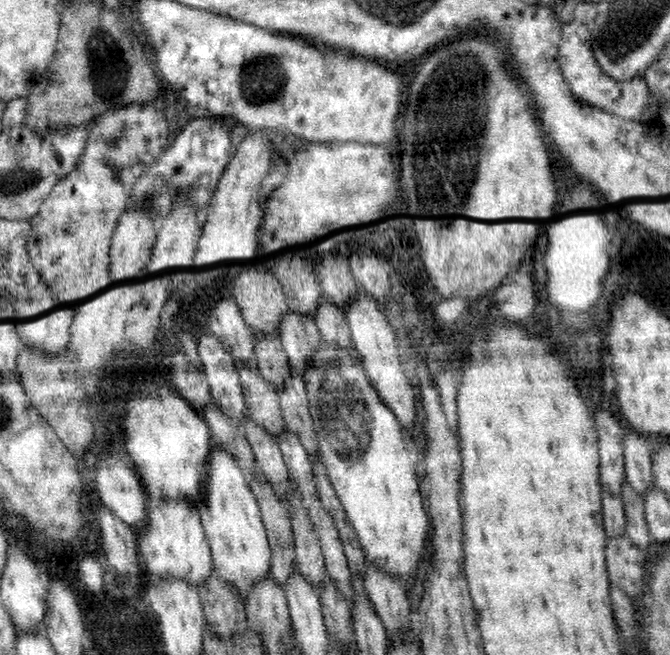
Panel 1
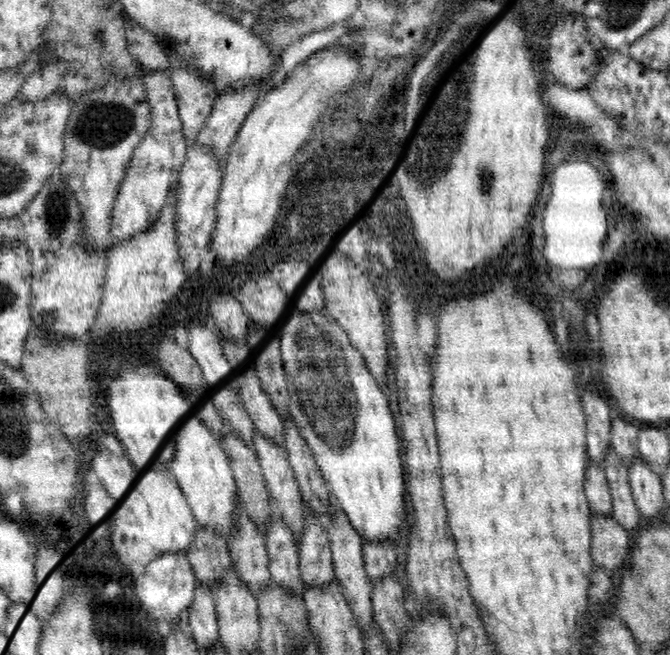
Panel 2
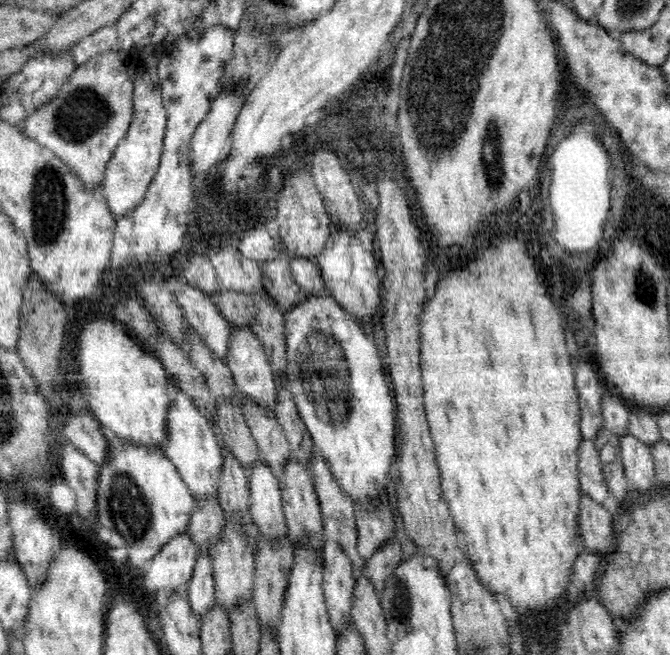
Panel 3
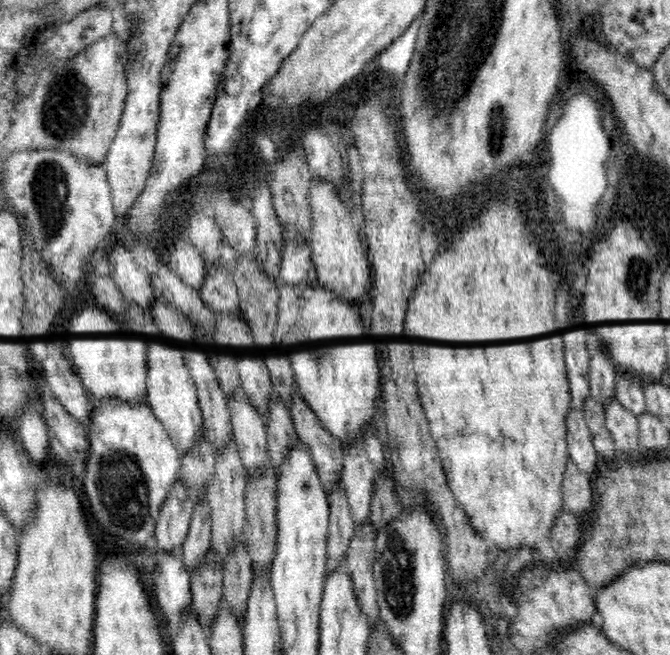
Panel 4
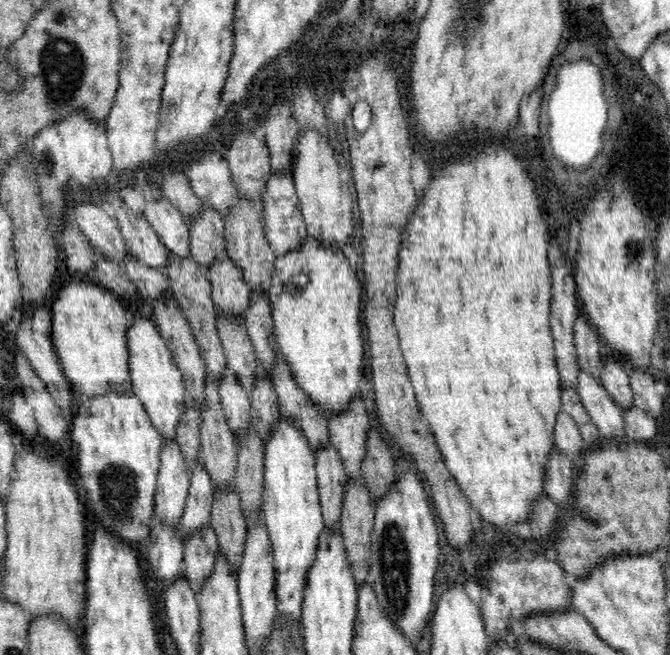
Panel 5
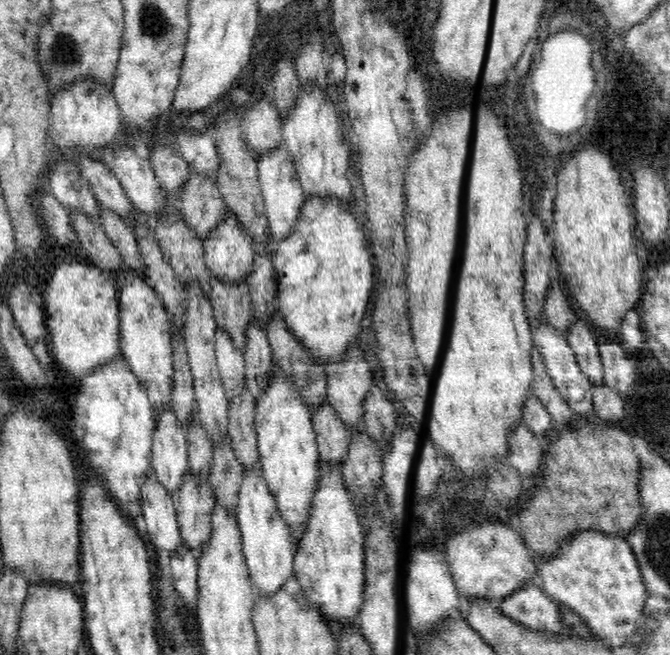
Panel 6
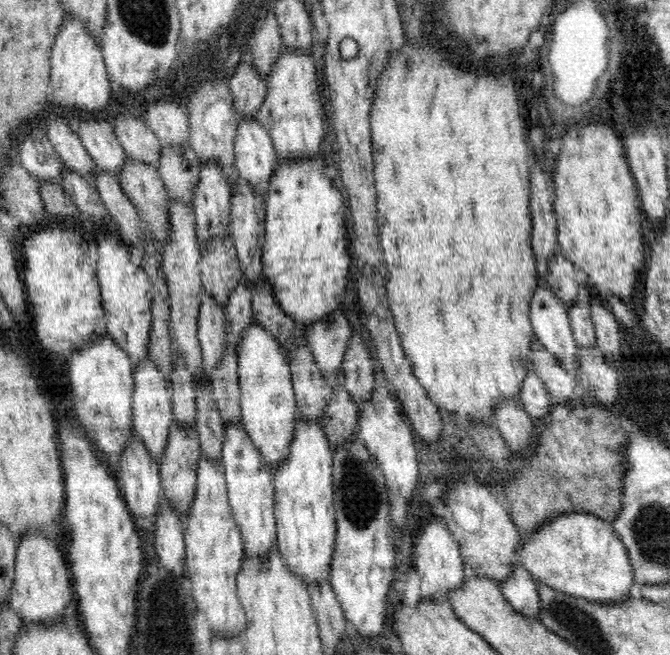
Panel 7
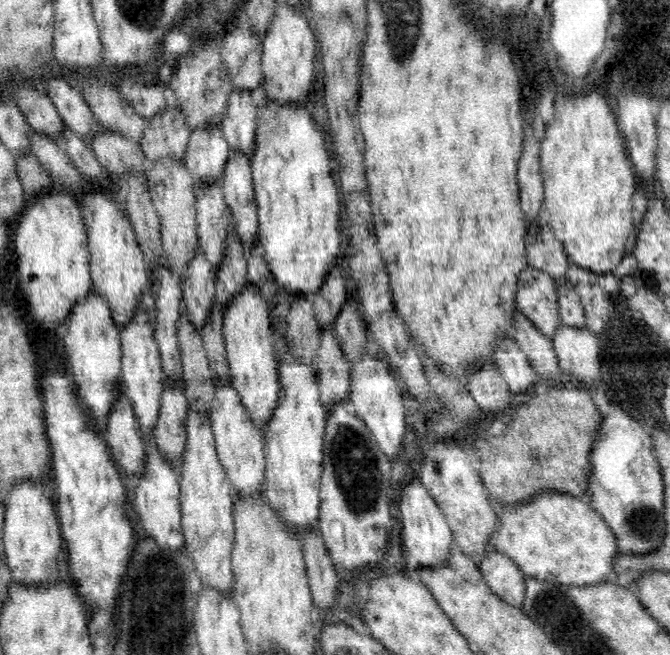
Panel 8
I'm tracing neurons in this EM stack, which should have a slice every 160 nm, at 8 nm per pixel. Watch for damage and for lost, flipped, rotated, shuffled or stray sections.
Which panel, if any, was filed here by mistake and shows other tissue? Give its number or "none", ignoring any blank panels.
none

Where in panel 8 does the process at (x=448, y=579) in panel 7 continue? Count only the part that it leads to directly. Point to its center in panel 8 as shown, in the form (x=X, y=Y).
(x=427, y=539)

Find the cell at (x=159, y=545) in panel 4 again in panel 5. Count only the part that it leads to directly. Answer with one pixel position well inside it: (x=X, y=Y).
(x=173, y=486)

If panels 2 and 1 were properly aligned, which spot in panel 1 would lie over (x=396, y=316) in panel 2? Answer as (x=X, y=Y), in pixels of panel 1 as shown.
(x=403, y=314)

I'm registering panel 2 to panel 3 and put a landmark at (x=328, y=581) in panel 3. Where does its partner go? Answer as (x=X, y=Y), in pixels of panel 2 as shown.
(x=324, y=578)

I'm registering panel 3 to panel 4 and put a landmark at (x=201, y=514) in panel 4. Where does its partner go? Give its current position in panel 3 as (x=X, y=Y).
(x=201, y=524)

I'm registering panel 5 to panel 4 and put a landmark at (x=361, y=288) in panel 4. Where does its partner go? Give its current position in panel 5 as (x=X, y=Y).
(x=361, y=272)

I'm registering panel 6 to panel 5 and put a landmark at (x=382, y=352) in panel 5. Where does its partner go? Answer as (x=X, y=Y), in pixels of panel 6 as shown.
(x=397, y=354)

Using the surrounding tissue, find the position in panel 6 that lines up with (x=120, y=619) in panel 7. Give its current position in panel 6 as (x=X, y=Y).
(x=126, y=620)

